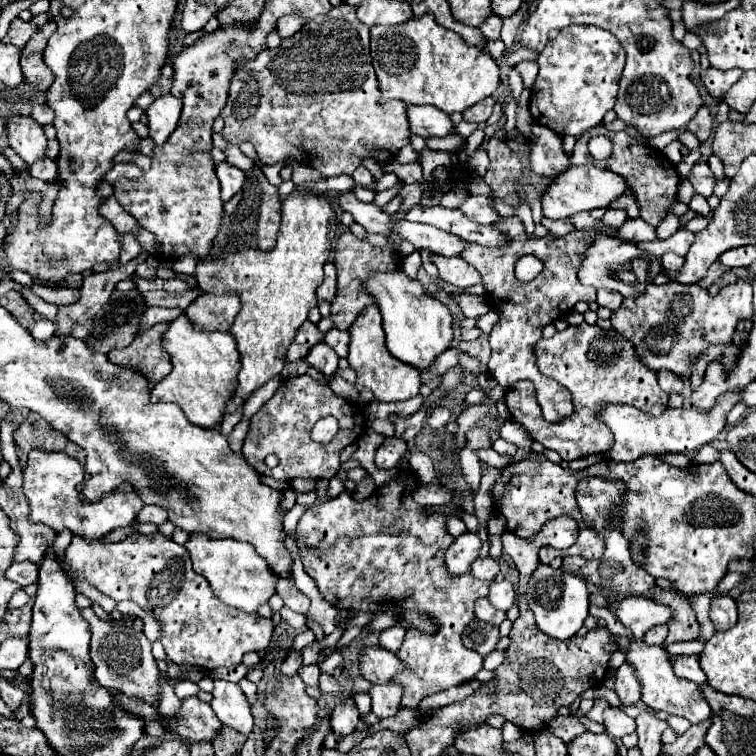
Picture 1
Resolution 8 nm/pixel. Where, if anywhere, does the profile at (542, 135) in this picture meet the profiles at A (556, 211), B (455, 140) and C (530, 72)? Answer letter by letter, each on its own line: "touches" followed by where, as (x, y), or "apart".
A: touches (561, 173)
B: apart
C: apart

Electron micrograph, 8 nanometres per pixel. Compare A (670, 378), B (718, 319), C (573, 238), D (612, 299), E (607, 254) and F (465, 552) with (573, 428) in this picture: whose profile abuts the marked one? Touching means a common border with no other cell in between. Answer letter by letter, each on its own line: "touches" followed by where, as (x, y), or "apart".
A: touches (659, 385)
B: touches (642, 361)
C: touches (535, 388)
D: apart
E: apart
F: apart

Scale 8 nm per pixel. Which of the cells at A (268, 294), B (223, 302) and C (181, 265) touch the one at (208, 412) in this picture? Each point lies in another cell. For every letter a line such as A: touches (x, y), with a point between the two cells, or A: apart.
A: touches (238, 372)
B: touches (201, 329)
C: apart

